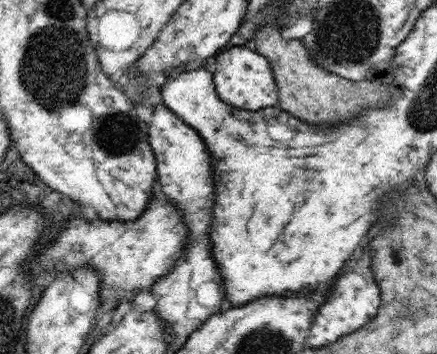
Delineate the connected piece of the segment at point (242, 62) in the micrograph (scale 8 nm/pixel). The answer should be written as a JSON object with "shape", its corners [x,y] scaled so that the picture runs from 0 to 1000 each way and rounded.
{"shape":[[[531,130],[494,153],[490,237],[506,285],[568,314],[620,302],[636,285],[636,246],[616,169],[565,130]]]}

